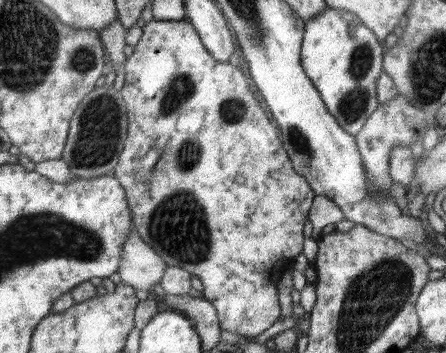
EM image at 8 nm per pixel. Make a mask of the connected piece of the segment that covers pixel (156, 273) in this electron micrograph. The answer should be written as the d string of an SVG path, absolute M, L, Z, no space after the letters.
M131 228L120 250L117 273L121 277L121 282L135 289L151 291L156 284L161 283L165 268L167 268L165 261L142 241L135 228Z

